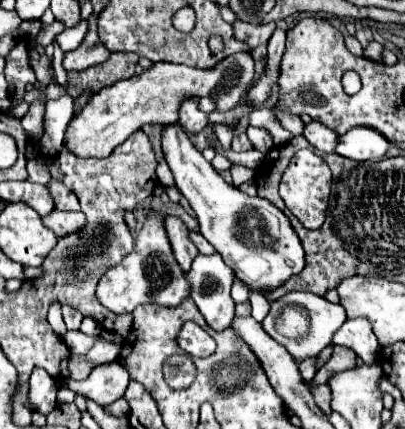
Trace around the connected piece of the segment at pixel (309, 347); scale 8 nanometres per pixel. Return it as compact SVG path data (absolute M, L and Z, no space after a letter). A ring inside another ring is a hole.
M293 291L293 293L287 293L285 297L281 297L281 299L277 299L277 301L271 303L271 311L269 311L269 315L265 317L265 321L263 321L263 329L265 329L277 343L281 343L281 345L293 355L293 359L299 363L299 361L303 361L303 359L317 357L317 355L331 343L333 333L343 325L345 319L347 319L347 315L345 315L345 311L341 309L341 305L329 303L325 297L317 297L317 295L313 295L313 293ZM287 305L295 305L295 307L305 309L305 313L307 313L307 317L309 317L309 331L307 331L307 335L301 337L301 339L289 341L289 337L283 337L283 335L279 335L279 333L275 331L275 323L277 323L277 319L281 317L281 313L283 313L283 309L285 309Z

